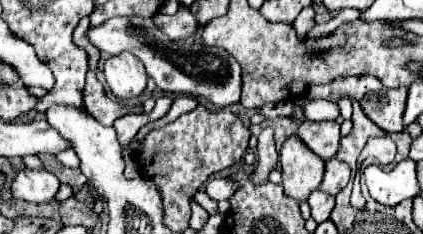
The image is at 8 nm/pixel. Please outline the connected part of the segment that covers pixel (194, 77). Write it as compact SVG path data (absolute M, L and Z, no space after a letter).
M115 16L99 26L89 26L87 38L105 54L117 54L123 50L135 54L143 62L147 76L151 76L163 92L207 98L215 108L237 104L241 98L241 68L229 52L215 46L203 46L201 52L193 52L175 42L167 48L167 36L157 28L153 18Z

